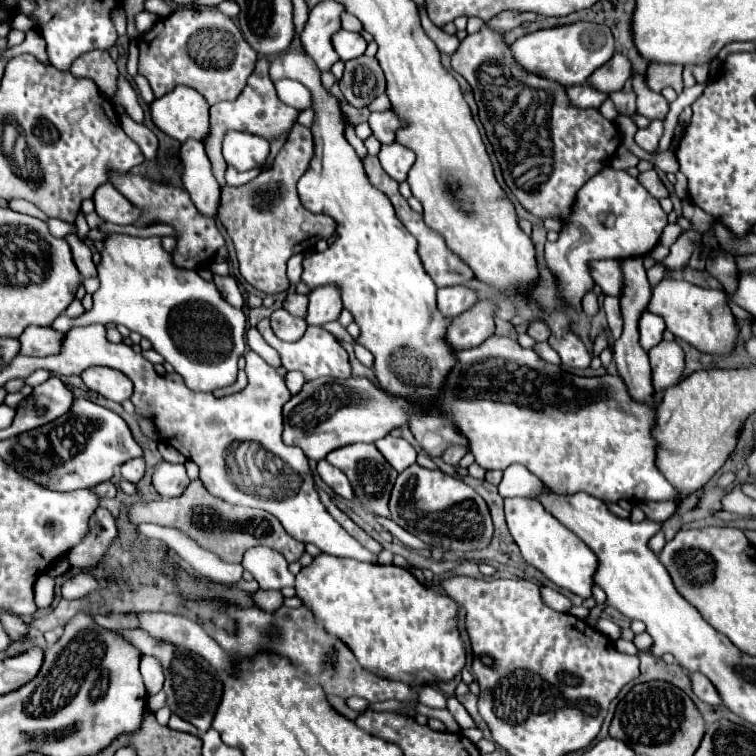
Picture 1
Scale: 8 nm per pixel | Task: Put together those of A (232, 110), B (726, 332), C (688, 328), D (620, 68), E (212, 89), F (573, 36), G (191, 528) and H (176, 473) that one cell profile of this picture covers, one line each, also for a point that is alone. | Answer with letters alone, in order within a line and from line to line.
A
B C
D
E
F
G
H

